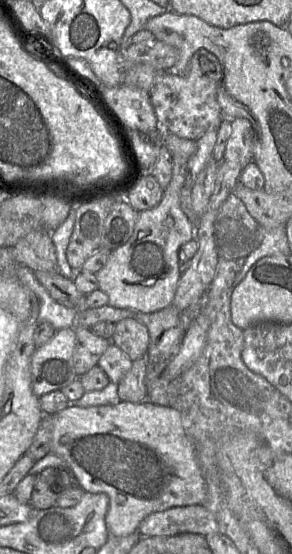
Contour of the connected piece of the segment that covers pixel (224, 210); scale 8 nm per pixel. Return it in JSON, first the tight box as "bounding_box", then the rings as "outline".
{"bounding_box":[213,192,256,259],"outline":[[[232,192],[220,207],[213,224],[213,235],[219,259],[246,258],[255,248],[256,220],[243,202]]]}

